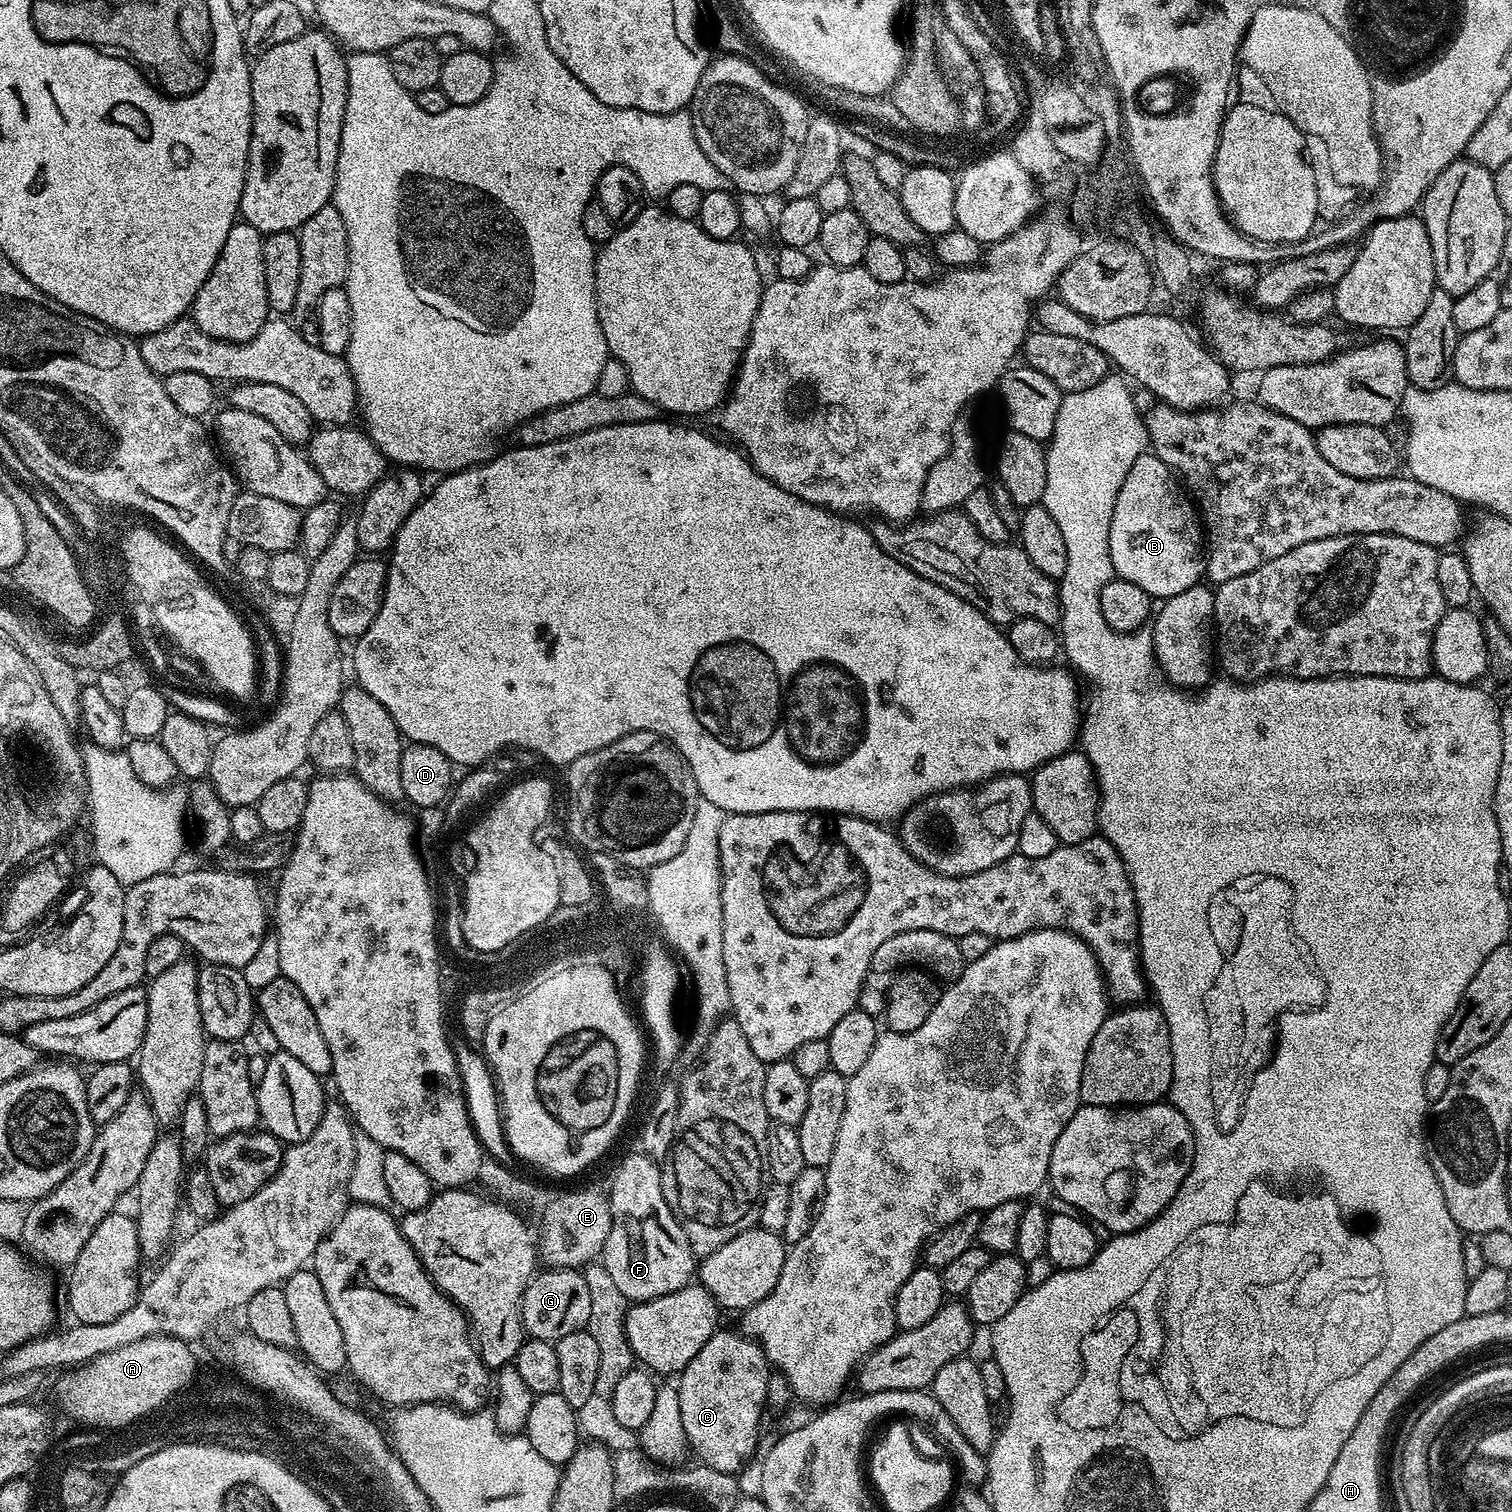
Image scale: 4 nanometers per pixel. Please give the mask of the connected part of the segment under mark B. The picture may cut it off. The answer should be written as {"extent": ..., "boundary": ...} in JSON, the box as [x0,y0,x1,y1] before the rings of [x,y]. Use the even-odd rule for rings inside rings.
{"extent":[1108,450,1206,598],"boundary":[[[1151,450],[1144,451],[1136,459],[1134,466],[1130,466],[1122,482],[1122,490],[1118,490],[1118,502],[1114,506],[1110,522],[1108,545],[1113,573],[1119,579],[1134,582],[1134,586],[1142,586],[1142,590],[1146,590],[1146,594],[1153,598],[1182,594],[1182,590],[1190,590],[1190,586],[1201,583],[1206,572],[1206,536],[1202,531],[1202,520],[1193,501],[1180,493],[1175,479],[1177,477],[1173,469],[1162,462],[1162,458],[1158,458]]]}

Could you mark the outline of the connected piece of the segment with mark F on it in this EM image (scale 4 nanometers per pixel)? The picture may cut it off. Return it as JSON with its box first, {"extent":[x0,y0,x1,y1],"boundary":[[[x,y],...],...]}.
{"extent":[602,1150,698,1302],"boundary":[[[635,1150],[617,1166],[612,1176],[612,1192],[607,1193],[612,1225],[610,1238],[606,1238],[604,1243],[602,1263],[628,1302],[653,1300],[662,1298],[662,1294],[674,1294],[674,1290],[682,1290],[687,1284],[693,1283],[698,1268],[698,1258],[690,1250],[690,1242],[686,1242],[686,1234],[662,1194],[661,1171],[657,1161]]]}

